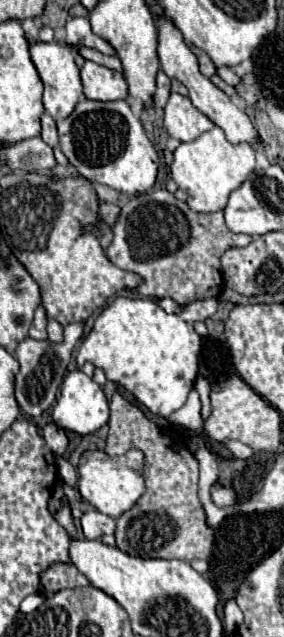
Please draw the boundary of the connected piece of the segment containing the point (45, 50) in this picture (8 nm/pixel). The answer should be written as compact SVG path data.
M32 43L30 45L30 57L36 65L36 71L44 83L44 109L46 113L58 121L66 119L76 103L82 97L82 79L80 79L80 69L74 63L74 53L68 47L62 47L60 43Z

